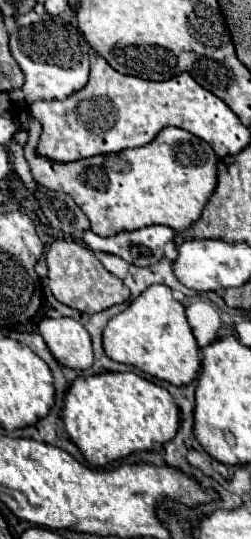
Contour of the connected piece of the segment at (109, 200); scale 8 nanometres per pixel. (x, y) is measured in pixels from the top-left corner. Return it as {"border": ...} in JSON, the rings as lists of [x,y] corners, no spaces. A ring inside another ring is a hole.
{"border":[[[28,118],[28,144],[24,156],[38,184],[72,196],[90,220],[90,230],[98,236],[114,236],[152,224],[164,224],[172,230],[192,226],[216,190],[216,154],[204,140],[182,128],[164,128],[150,144],[122,150],[118,154],[100,154],[74,162],[56,162],[36,152],[40,142],[40,122]]]}

